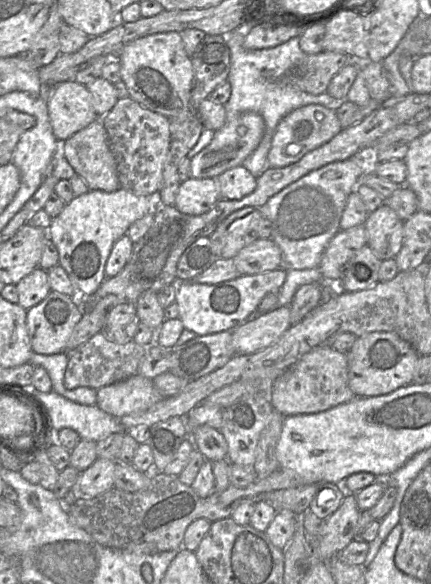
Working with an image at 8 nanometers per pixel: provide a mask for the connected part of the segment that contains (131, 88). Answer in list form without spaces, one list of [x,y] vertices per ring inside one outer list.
[[[180,32],[155,33],[126,44],[117,55],[122,82],[129,98],[155,113],[174,118],[192,108],[194,70],[184,49]]]

